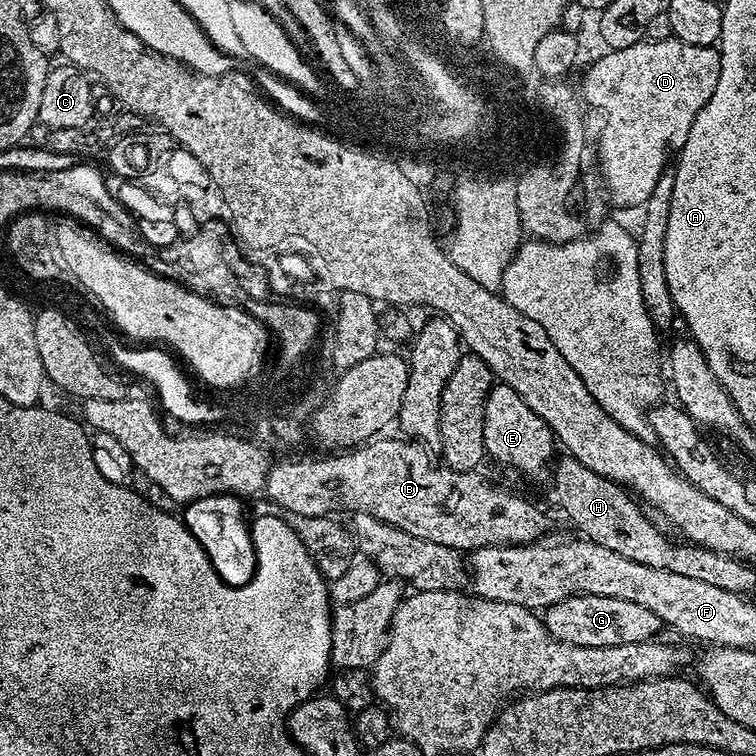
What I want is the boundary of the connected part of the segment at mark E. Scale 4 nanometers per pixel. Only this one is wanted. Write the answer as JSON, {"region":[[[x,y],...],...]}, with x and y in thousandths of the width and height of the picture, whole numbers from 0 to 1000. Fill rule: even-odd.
{"region":[[[660,505],[652,507],[643,526],[639,574],[640,595],[649,607],[652,603],[659,612],[689,624],[698,635],[720,635],[724,630],[726,634],[726,614],[737,602],[734,598],[738,598],[738,583],[725,560],[712,553],[712,548],[706,548],[706,542],[701,542],[696,532],[690,532],[685,516]]]}

